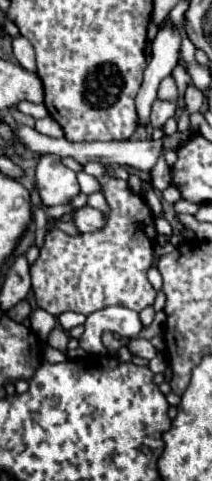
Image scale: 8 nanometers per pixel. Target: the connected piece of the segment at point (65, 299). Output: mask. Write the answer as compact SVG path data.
M102 163L86 165L84 171L96 177L102 185L102 193L110 207L106 225L94 233L80 235L46 233L40 257L30 267L36 303L52 315L64 311L90 315L108 305L120 305L140 313L156 299L156 289L146 277L158 237L154 215L146 199L128 187L128 181L110 177Z

